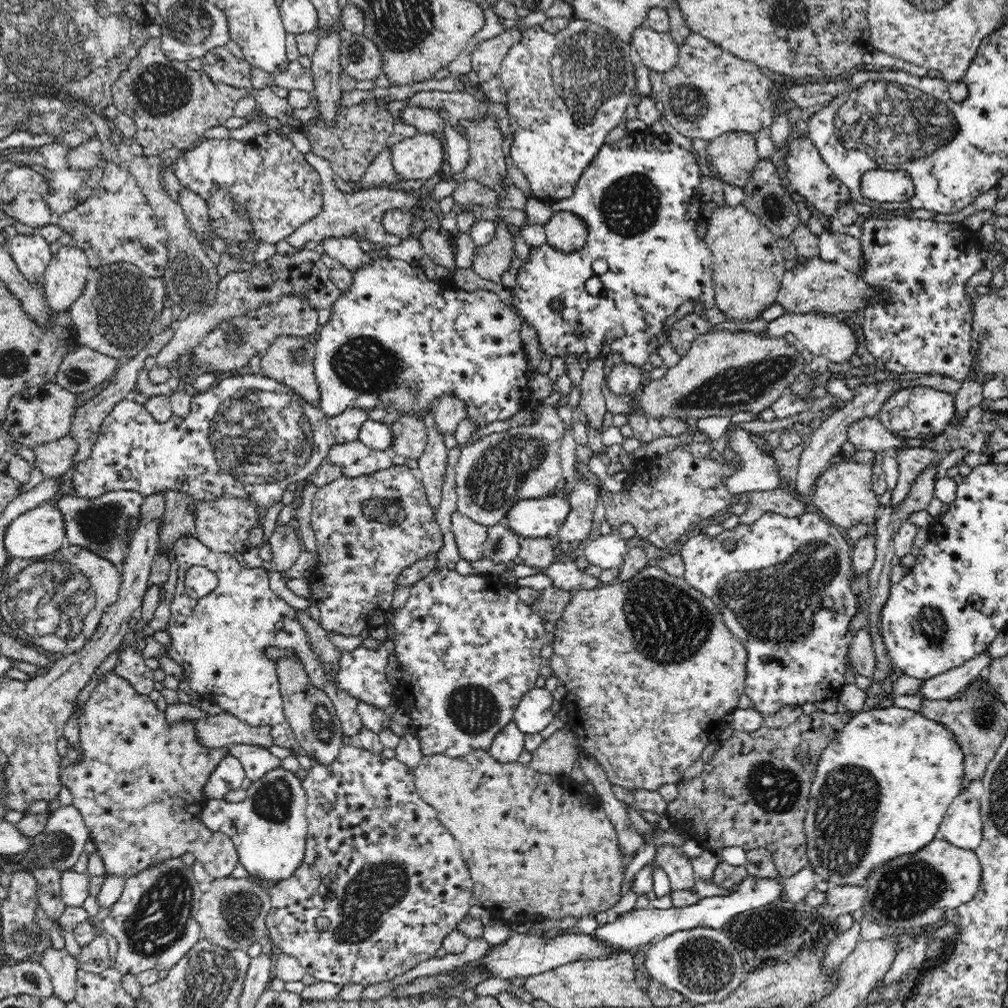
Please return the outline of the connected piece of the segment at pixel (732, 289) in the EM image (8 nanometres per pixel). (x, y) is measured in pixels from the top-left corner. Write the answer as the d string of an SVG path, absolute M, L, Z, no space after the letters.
M739 203L738 206L730 206L729 204L717 206L706 221L707 231L703 241L713 256L713 285L717 307L726 314L728 321L747 322L756 320L756 316L762 310L766 310L771 304L776 303L781 278L786 271L784 269L786 259L777 245L778 238L743 203Z

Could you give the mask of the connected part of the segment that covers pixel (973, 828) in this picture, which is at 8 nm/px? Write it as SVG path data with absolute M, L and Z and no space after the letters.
M970 791L959 794L950 803L938 835L950 845L965 850L975 851L980 846L983 840L981 802Z

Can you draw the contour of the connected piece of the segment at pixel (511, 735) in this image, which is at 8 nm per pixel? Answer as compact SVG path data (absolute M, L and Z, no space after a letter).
M512 721L500 734L497 734L488 753L495 761L505 765L516 762L523 750L525 750L524 733Z

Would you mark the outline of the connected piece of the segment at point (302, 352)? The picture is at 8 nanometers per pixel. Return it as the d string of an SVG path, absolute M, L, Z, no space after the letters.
M284 335L275 338L273 344L270 345L270 350L262 356L262 370L266 373L267 378L288 386L295 394L304 398L306 402L320 408L320 387L318 387L316 375L314 375L315 345L315 341L308 338Z

